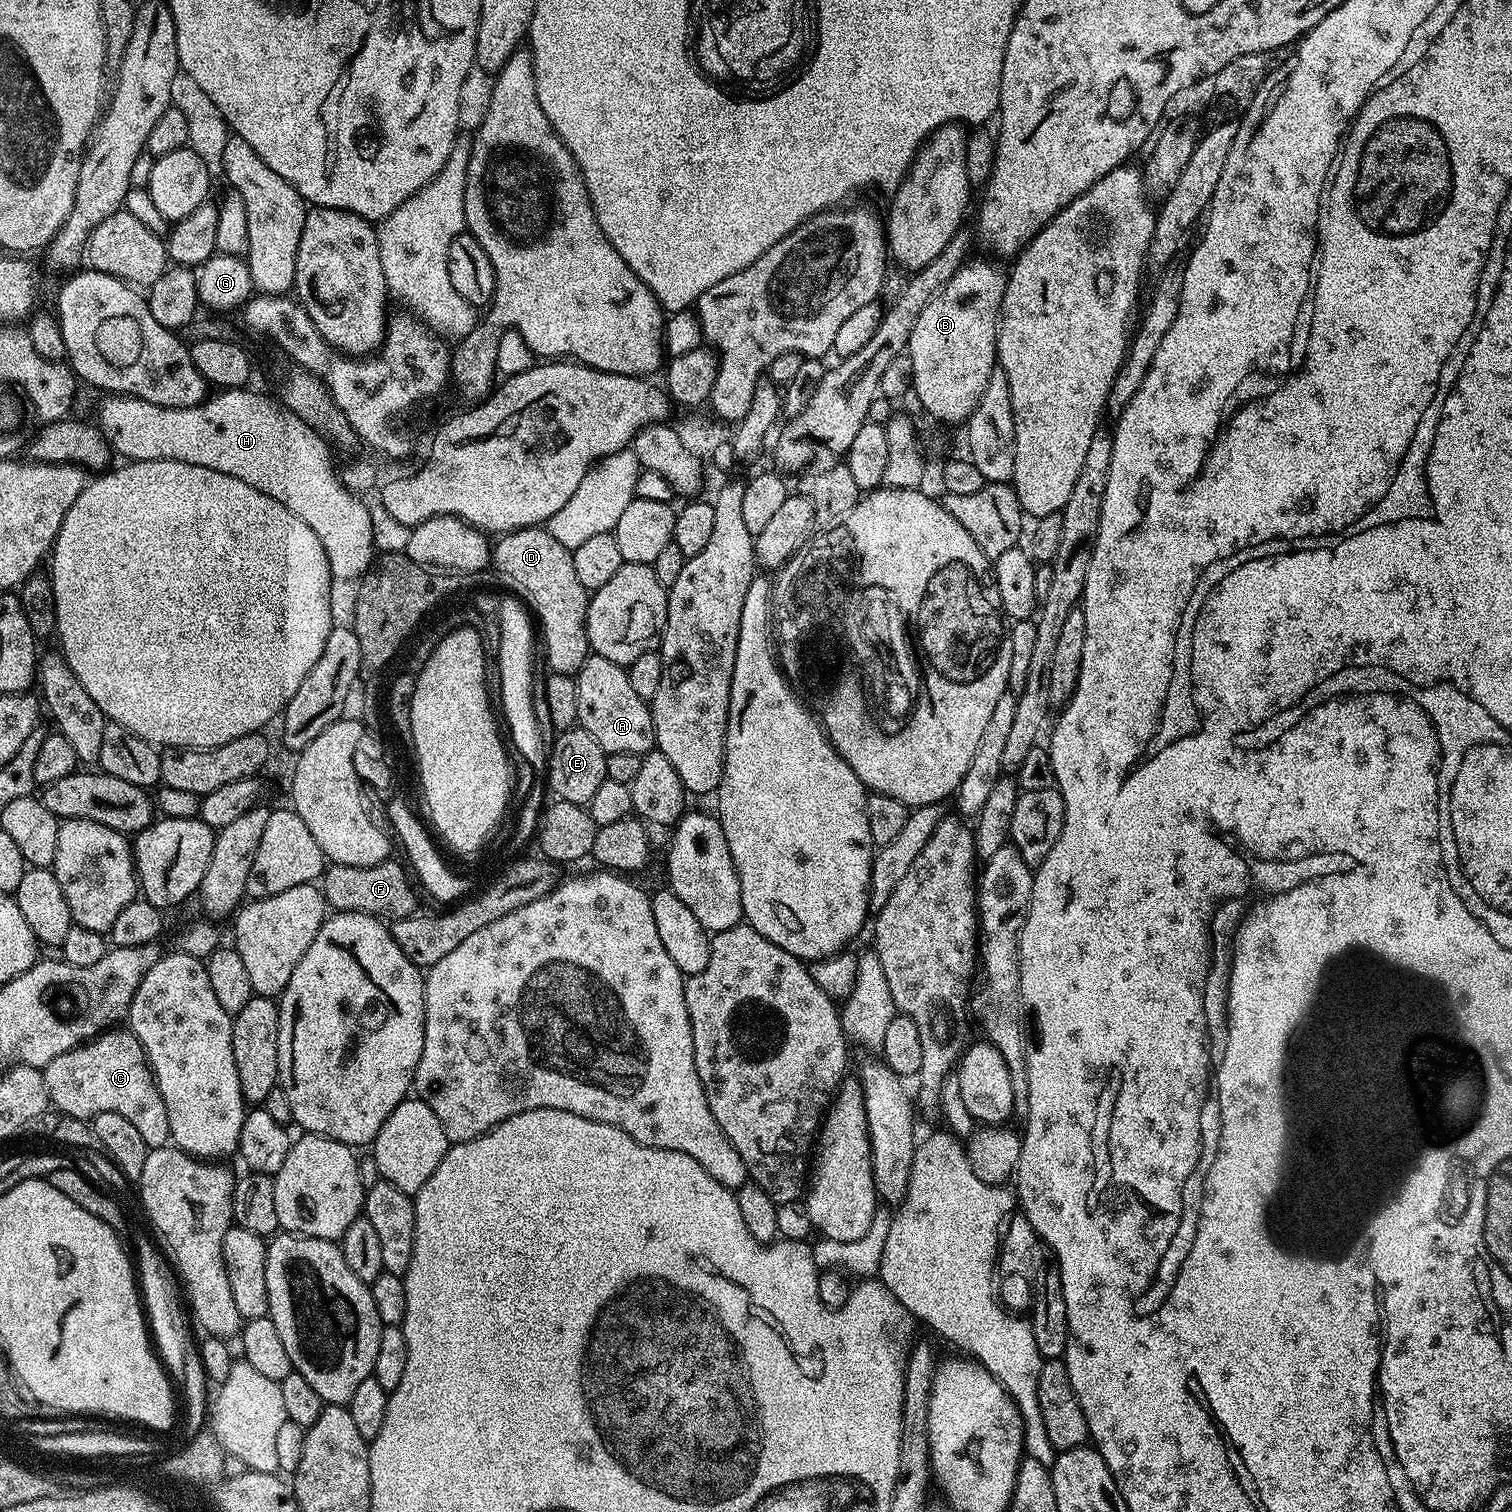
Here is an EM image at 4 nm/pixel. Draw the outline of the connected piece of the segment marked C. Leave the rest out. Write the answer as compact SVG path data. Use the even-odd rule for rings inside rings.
M105 1030L99 1036L92 1037L88 1043L79 1044L66 1054L58 1054L58 1058L54 1058L42 1069L51 1107L57 1108L57 1113L85 1121L103 1112L122 1114L122 1118L129 1120L137 1128L138 1134L142 1134L142 1142L146 1142L148 1149L165 1147L172 1139L170 1118L166 1118L166 1102L162 1102L162 1094L152 1076L148 1059L144 1057L142 1046L133 1032L116 1031L120 1030Z

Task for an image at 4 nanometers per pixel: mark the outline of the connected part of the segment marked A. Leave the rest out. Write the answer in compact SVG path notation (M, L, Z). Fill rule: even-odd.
M590 654L574 677L578 686L578 724L604 747L605 753L629 752L643 756L656 748L656 731L649 701L638 698L621 665Z

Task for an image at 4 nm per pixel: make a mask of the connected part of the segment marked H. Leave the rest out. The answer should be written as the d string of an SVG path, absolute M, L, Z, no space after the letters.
M230 388L227 390L217 391L217 396L209 395L203 402L190 406L189 408L164 408L160 404L144 401L142 399L125 398L123 395L113 395L100 408L100 420L98 427L100 432L105 436L105 440L111 445L111 451L118 457L125 456L125 461L134 460L177 460L178 462L186 462L194 466L206 466L206 470L218 470L218 474L230 474L230 478L238 478L238 482L246 482L246 486L254 486L254 490L262 490L262 494L266 494L270 498L274 498L274 502L282 502L282 506L286 506L286 510L290 510L290 514L298 514L298 518L302 518L302 522L306 522L306 526L310 526L310 530L314 530L314 534L318 534L318 542L322 542L322 550L326 550L326 558L332 572L333 579L353 580L359 579L372 567L374 563L374 555L377 551L374 542L374 526L372 525L372 508L364 505L360 501L361 497L357 493L351 492L344 485L343 479L332 469L332 462L328 454L327 448L324 446L323 440L320 438L321 433L317 431L311 424L302 421L296 415L285 410L279 403L271 404L264 396L259 396L256 392L248 392L244 388Z

